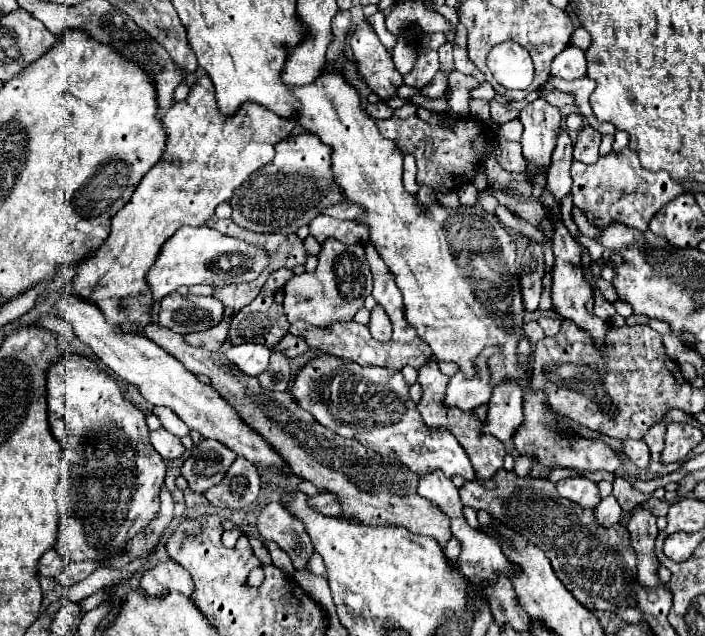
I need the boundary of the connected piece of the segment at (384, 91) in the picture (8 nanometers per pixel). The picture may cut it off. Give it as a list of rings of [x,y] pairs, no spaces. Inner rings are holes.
[[[359,22],[351,34],[351,50],[357,62],[361,80],[381,100],[395,96],[397,86],[403,84],[403,76],[397,72],[391,54],[379,42],[369,22]]]

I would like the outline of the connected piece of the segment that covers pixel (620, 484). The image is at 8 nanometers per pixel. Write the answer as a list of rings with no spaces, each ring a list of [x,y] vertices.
[[[615,476],[615,480],[613,480],[613,496],[617,498],[617,502],[621,504],[621,508],[625,512],[629,512],[637,502],[646,502],[651,497],[662,499],[665,493],[666,490],[664,488],[658,488],[651,494],[641,494],[641,492],[637,492],[637,490],[631,488],[629,480],[625,480],[621,476]]]

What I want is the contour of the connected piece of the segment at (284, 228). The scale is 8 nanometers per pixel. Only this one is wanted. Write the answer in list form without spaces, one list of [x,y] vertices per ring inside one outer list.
[[[297,134],[289,136],[275,144],[275,158],[253,172],[231,196],[233,204],[233,222],[261,234],[291,234],[299,226],[309,224],[315,216],[321,214],[325,206],[343,202],[335,182],[331,182],[331,148],[315,134]]]

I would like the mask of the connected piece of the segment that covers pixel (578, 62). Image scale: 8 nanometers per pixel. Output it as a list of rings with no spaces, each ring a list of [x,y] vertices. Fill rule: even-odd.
[[[569,44],[567,50],[563,50],[559,56],[553,58],[551,74],[559,76],[563,80],[577,80],[587,74],[587,62],[585,62],[585,50]]]

